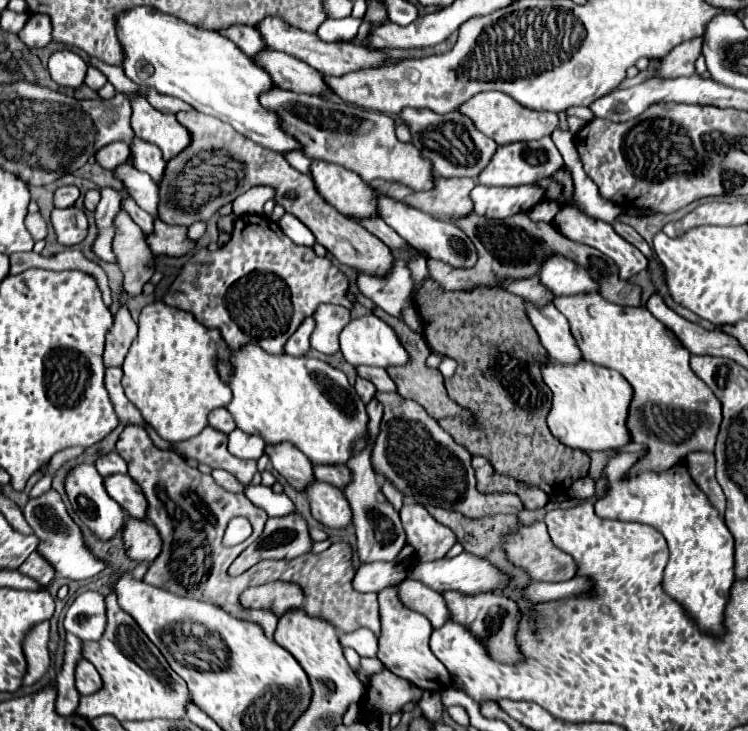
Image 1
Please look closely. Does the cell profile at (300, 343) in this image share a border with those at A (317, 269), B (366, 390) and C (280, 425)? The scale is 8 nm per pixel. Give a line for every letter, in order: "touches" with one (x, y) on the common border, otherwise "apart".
A: touches (295, 331)
B: apart
C: touches (295, 355)

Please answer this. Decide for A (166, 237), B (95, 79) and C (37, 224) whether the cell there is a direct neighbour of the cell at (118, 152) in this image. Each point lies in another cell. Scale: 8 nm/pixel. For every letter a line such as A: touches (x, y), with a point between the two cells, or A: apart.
A: apart
B: apart
C: apart

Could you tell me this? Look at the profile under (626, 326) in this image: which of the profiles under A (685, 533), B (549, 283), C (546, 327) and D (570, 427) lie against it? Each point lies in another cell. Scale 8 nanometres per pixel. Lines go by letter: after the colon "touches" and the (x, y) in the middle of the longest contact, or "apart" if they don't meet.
A: touches (672, 465)
B: touches (576, 293)
C: touches (569, 328)
D: touches (627, 383)

